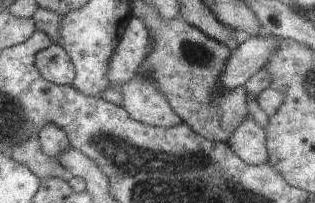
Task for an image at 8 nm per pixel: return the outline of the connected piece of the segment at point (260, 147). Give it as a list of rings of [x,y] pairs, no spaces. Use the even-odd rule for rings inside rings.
[[[251,117],[242,123],[228,144],[247,164],[250,164],[250,167],[265,166],[268,161],[268,140],[265,130]]]

